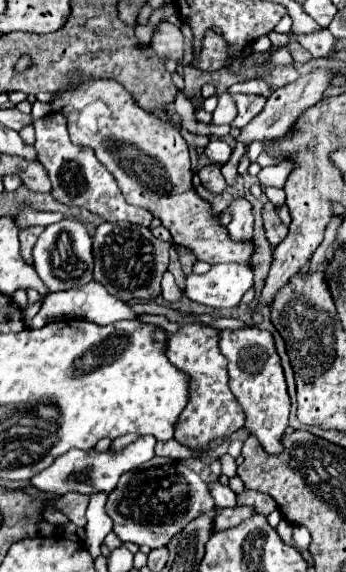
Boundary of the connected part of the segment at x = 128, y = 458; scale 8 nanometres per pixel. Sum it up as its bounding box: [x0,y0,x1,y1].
[31,435,156,496]

